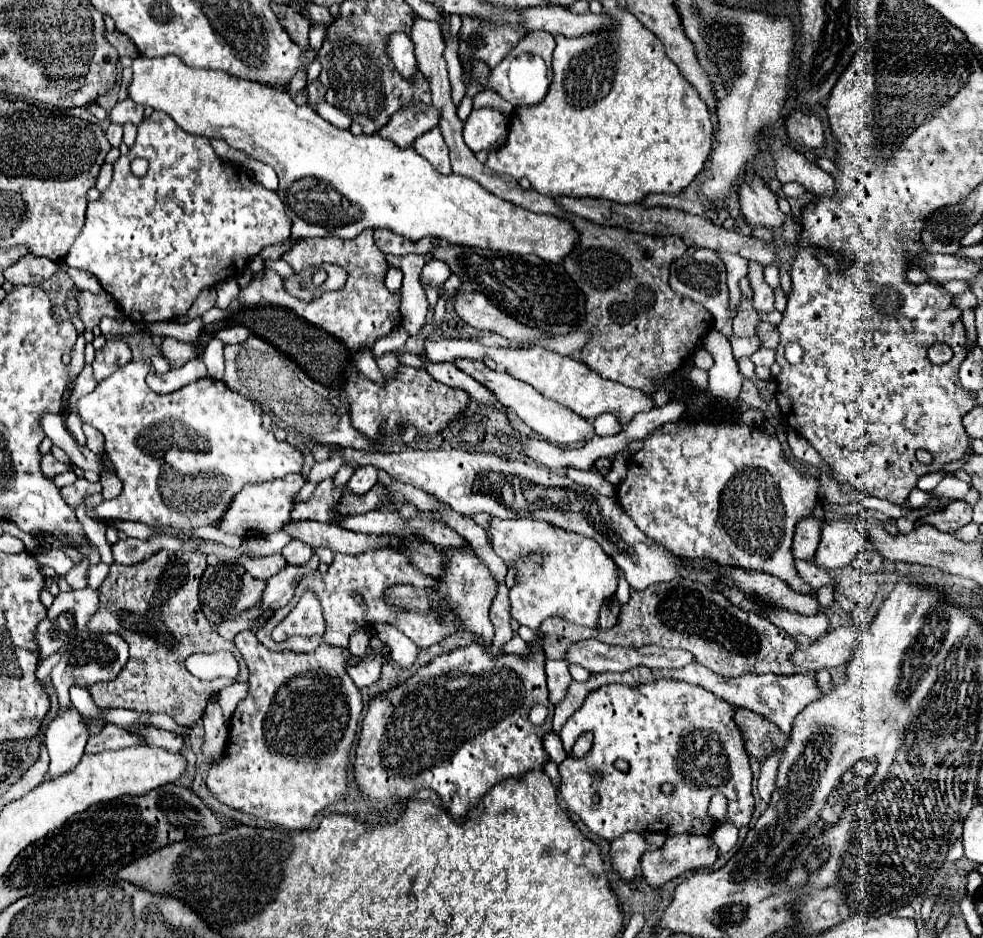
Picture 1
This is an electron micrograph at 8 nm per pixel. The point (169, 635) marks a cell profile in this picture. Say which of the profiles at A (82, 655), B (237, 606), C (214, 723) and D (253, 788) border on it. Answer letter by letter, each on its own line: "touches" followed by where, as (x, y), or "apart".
A: touches (123, 665)
B: touches (199, 600)
C: touches (205, 707)
D: touches (243, 659)

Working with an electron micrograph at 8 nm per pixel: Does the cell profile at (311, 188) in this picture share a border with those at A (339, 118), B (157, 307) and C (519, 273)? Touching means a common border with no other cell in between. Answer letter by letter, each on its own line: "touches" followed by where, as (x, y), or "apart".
A: touches (330, 122)
B: touches (180, 126)
C: touches (501, 250)

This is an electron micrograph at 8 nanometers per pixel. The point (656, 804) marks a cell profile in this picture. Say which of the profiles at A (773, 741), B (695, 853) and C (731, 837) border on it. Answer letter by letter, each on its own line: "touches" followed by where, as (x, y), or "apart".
A: touches (742, 733)
B: touches (688, 833)
C: touches (731, 823)

